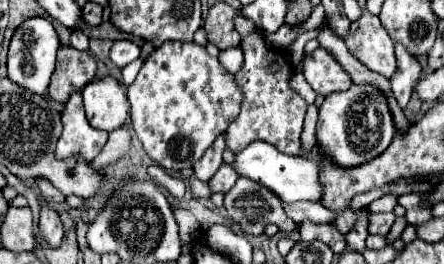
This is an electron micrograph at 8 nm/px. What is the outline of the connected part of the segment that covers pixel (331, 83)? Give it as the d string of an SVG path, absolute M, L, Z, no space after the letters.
M321 46L315 52L305 54L303 76L311 84L311 88L321 96L347 90L353 84L349 74L345 74L345 70L337 64L337 60Z

